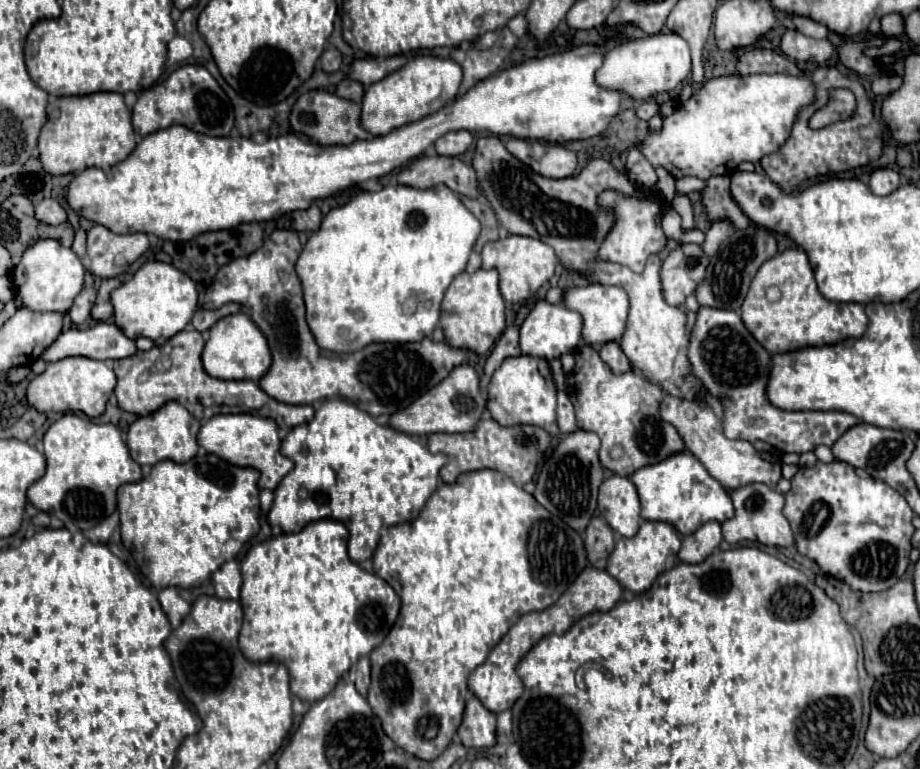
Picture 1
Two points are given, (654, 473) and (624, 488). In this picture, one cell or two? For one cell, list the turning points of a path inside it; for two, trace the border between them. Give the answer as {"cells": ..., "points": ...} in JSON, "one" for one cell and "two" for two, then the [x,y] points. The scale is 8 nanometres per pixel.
{"cells":"two","points":[[630,477],[631,482],[633,482],[633,484],[635,484],[636,486],[637,494],[640,498],[641,516],[643,520]]}

